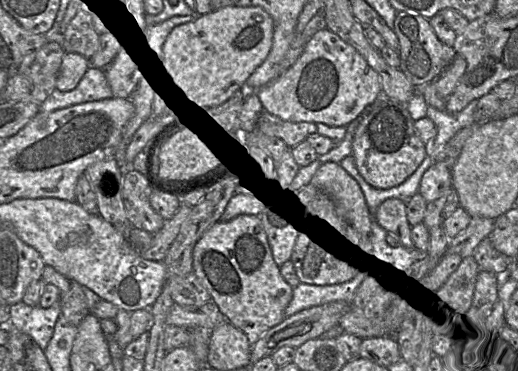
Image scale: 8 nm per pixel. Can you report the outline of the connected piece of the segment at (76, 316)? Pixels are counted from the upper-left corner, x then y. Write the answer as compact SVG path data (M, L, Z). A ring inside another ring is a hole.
M48 265L43 269L41 280L46 284L53 284L60 290L61 315L69 324L78 327L90 313L82 286Z

